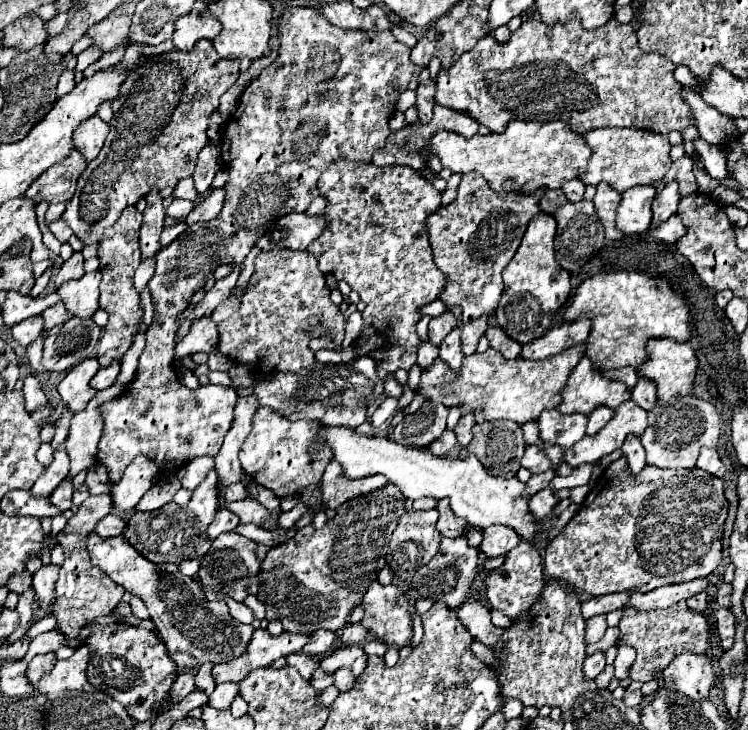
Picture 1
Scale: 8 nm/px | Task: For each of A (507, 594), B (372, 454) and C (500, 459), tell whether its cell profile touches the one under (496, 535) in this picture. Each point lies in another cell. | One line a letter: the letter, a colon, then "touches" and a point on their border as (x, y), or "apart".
A: touches (513, 547)
B: touches (505, 524)
C: apart

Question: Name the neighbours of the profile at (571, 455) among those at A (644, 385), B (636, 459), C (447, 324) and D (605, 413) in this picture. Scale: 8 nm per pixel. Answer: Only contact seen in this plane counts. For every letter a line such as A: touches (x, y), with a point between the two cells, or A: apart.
A: touches (639, 405)
B: touches (627, 435)
C: apart
D: touches (603, 427)

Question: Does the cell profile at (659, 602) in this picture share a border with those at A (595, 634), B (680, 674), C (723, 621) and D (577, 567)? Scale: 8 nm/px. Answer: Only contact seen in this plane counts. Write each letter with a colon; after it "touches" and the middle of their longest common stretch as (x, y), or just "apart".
A: apart
B: apart
C: apart
D: touches (670, 584)

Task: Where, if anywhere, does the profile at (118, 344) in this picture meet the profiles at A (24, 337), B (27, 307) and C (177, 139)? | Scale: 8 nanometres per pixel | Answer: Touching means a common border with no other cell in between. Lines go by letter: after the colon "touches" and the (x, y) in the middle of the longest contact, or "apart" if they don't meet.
A: apart
B: apart
C: touches (117, 219)

